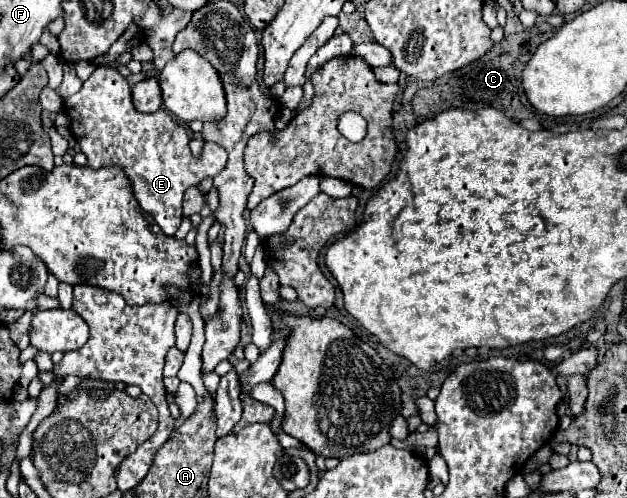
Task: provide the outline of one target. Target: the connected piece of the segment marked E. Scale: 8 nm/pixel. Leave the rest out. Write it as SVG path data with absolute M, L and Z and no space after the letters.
M96 67L92 77L84 81L82 89L64 99L66 113L70 117L70 131L76 137L80 151L88 157L88 165L92 169L116 165L124 169L128 179L132 181L134 195L142 209L146 209L154 221L160 225L164 235L174 235L180 221L182 221L182 197L184 191L192 185L198 185L204 177L216 177L227 163L227 152L216 143L205 142L199 157L194 157L190 151L190 137L182 125L174 121L170 113L140 113L132 103L132 87L126 77L122 77L116 69L110 67Z

